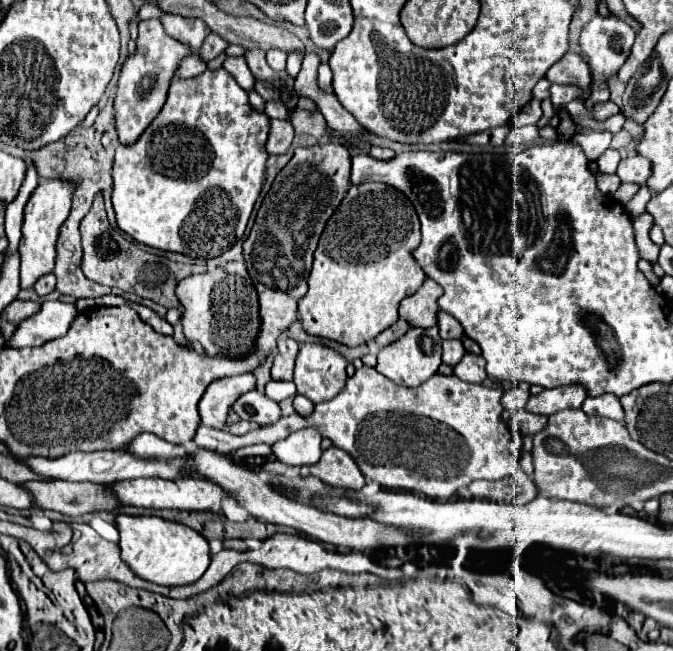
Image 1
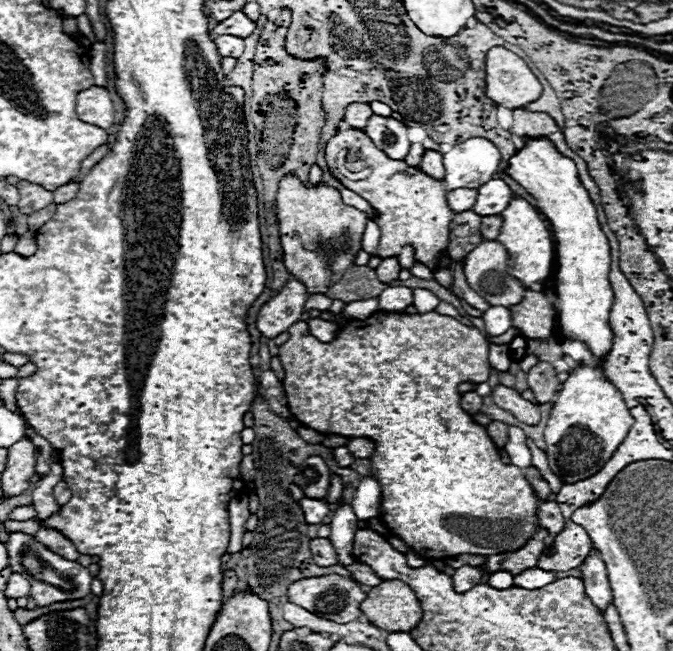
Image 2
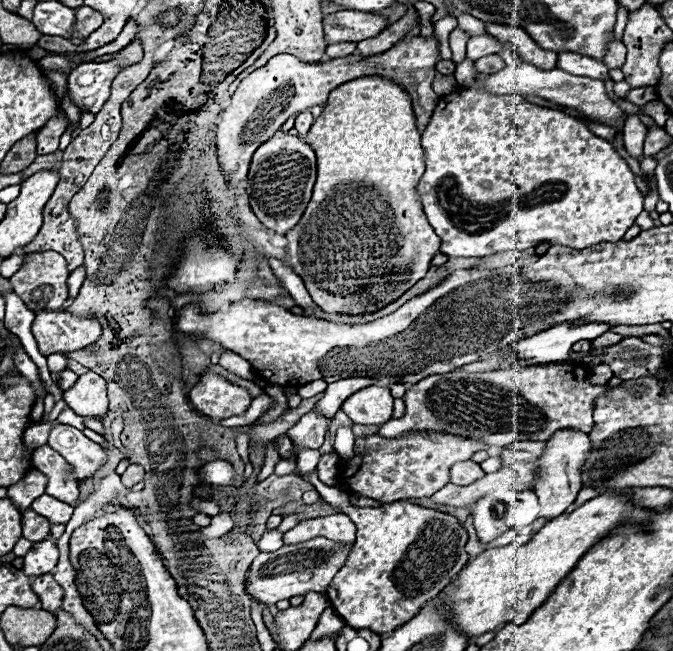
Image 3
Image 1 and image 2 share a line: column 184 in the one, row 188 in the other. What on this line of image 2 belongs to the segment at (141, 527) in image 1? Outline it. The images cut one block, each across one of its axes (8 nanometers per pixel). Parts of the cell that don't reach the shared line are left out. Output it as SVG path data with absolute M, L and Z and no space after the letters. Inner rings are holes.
M544 138L526 140L526 146L510 158L508 174L538 200L540 212L550 220L556 244L554 289L558 296L558 322L562 336L586 344L594 360L598 360L596 368L600 368L614 338L608 322L614 292L608 280L610 246L598 224L596 206L580 184L574 162L556 152L556 148Z

